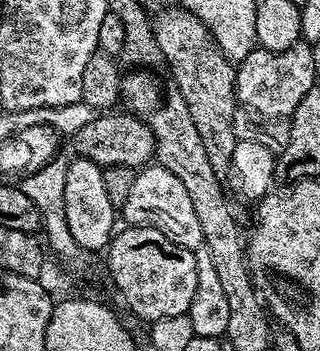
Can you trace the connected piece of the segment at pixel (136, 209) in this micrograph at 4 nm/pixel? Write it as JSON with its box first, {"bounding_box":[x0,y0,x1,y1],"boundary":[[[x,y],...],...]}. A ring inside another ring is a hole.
{"bounding_box":[119,165,203,252],"boundary":[[[160,165],[140,168],[135,174],[135,185],[131,185],[131,193],[119,211],[126,224],[159,229],[159,233],[183,245],[183,249],[196,252],[197,248],[202,246],[203,229],[199,229],[191,197],[187,194],[186,187],[179,182],[179,177],[171,173],[171,169],[163,169]]]}

